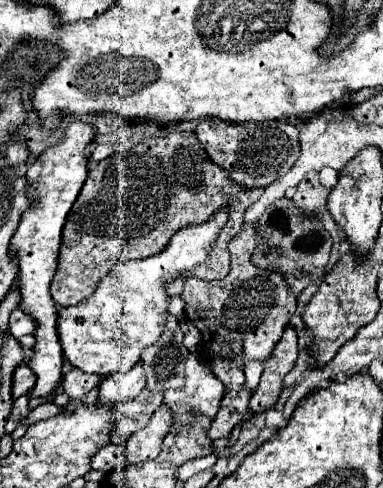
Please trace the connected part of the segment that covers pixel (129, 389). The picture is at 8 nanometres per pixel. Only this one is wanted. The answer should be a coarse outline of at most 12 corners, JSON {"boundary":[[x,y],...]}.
{"boundary":[[144,364],[110,374],[100,384],[100,404],[136,398],[146,386]]}

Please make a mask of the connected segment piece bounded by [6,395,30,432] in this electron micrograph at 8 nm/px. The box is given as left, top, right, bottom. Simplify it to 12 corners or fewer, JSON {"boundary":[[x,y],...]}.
{"boundary":[[28,395],[14,401],[6,430],[12,432],[28,416]]}

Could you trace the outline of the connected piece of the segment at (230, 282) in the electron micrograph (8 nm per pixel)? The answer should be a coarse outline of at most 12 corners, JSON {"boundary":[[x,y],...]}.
{"boundary":[[258,222],[230,240],[222,280],[188,278],[206,348],[266,360],[296,312],[284,274],[252,264]]}

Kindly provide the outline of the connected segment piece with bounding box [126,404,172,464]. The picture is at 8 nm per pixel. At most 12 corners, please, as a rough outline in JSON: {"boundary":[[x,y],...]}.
{"boundary":[[162,404],[148,426],[130,436],[126,462],[156,458],[172,426]]}

